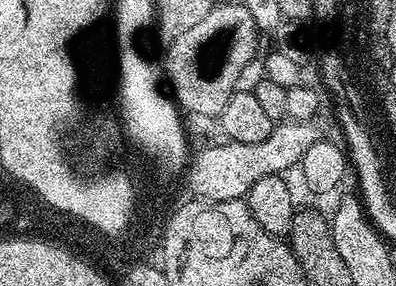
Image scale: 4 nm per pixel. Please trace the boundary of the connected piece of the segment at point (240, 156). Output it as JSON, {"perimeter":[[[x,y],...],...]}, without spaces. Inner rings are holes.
{"perimeter":[[[281,120],[273,124],[270,135],[262,143],[238,143],[225,140],[224,145],[212,145],[191,162],[191,172],[200,176],[196,189],[205,201],[238,201],[247,198],[250,187],[265,175],[287,174],[287,169],[299,166],[306,147],[321,140],[322,133],[315,129],[312,121]]]}

